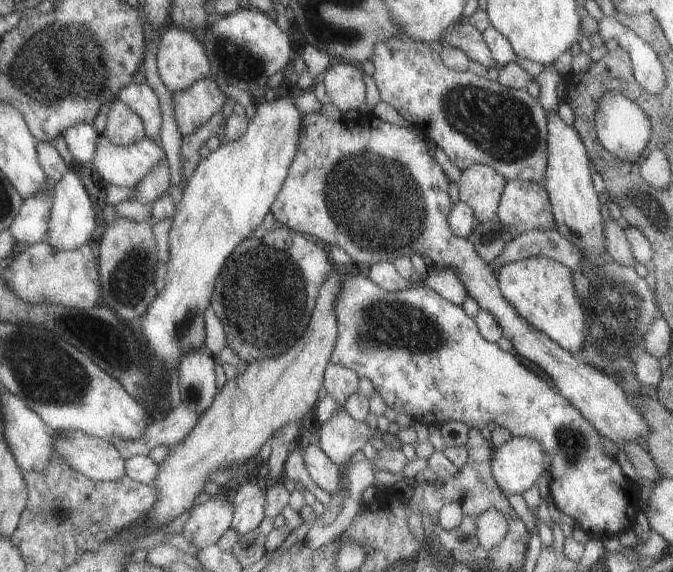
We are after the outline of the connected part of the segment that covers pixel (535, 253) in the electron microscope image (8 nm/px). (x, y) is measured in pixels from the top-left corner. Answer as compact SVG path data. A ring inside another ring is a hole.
M555 228L551 230L533 229L512 238L503 247L503 250L499 252L499 256L494 258L491 262L488 262L488 264L496 270L507 262L527 257L545 257L555 260L555 262L559 262L559 264L566 266L570 271L577 271L579 269L579 264L581 264L581 250L579 250L575 244L565 240Z

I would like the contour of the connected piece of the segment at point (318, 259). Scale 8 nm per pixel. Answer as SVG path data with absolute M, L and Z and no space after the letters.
M275 224L262 238L247 238L239 246L219 275L218 285L210 306L215 308L219 318L225 322L228 342L246 365L263 358L278 357L305 332L314 310L315 296L319 286L335 268L327 249L320 242L307 240L300 232L293 232L281 224Z

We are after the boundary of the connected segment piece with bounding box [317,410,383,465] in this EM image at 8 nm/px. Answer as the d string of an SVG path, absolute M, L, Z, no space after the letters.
M345 411L333 413L321 426L317 446L321 452L337 465L346 465L351 455L369 440L382 440L377 427L367 426L351 418Z

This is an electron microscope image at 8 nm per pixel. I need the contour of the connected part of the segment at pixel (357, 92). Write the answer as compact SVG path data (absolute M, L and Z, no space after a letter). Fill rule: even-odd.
M336 60L322 73L323 86L334 111L357 110L365 104L363 72L353 64Z

